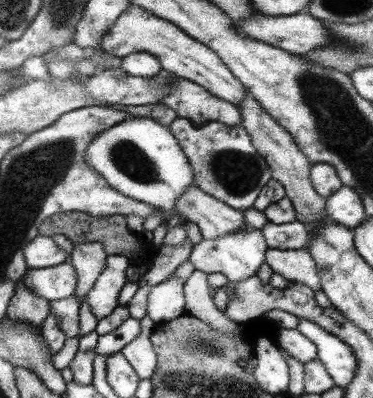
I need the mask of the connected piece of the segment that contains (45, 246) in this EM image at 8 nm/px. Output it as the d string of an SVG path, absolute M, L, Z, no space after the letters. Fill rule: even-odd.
M39 234L23 248L23 256L29 268L47 268L68 260L68 255L55 246L52 237Z

